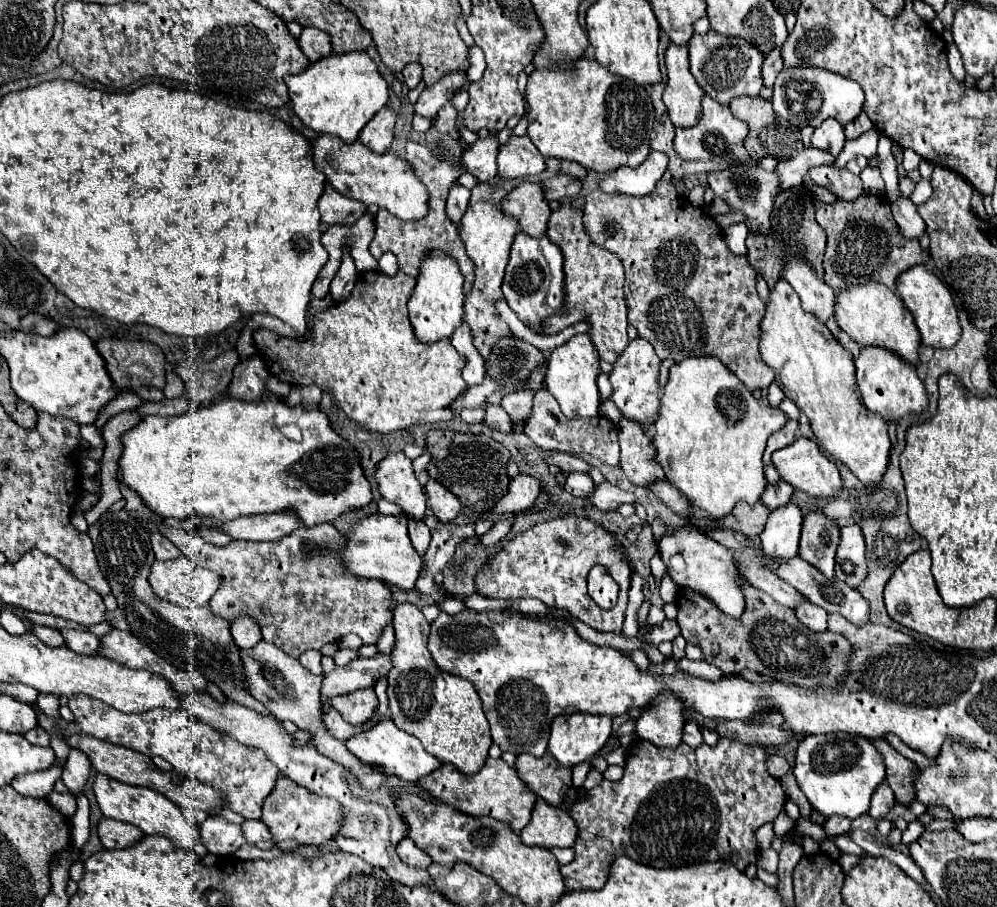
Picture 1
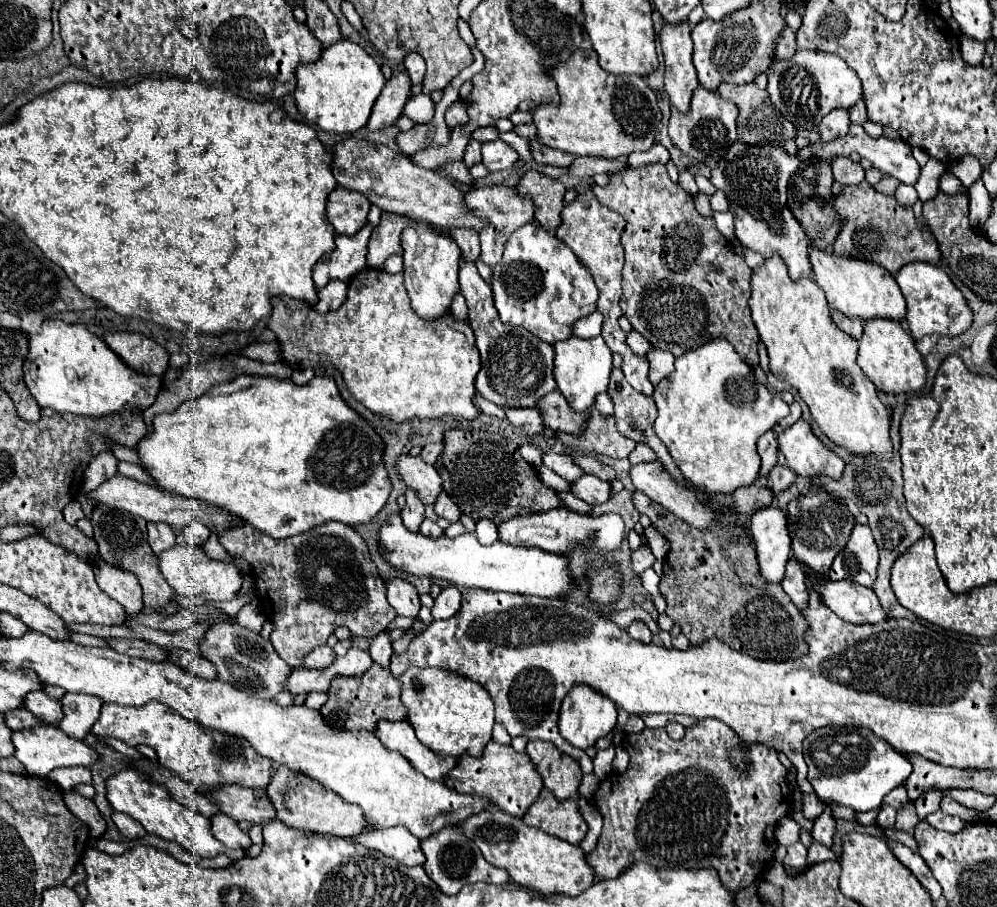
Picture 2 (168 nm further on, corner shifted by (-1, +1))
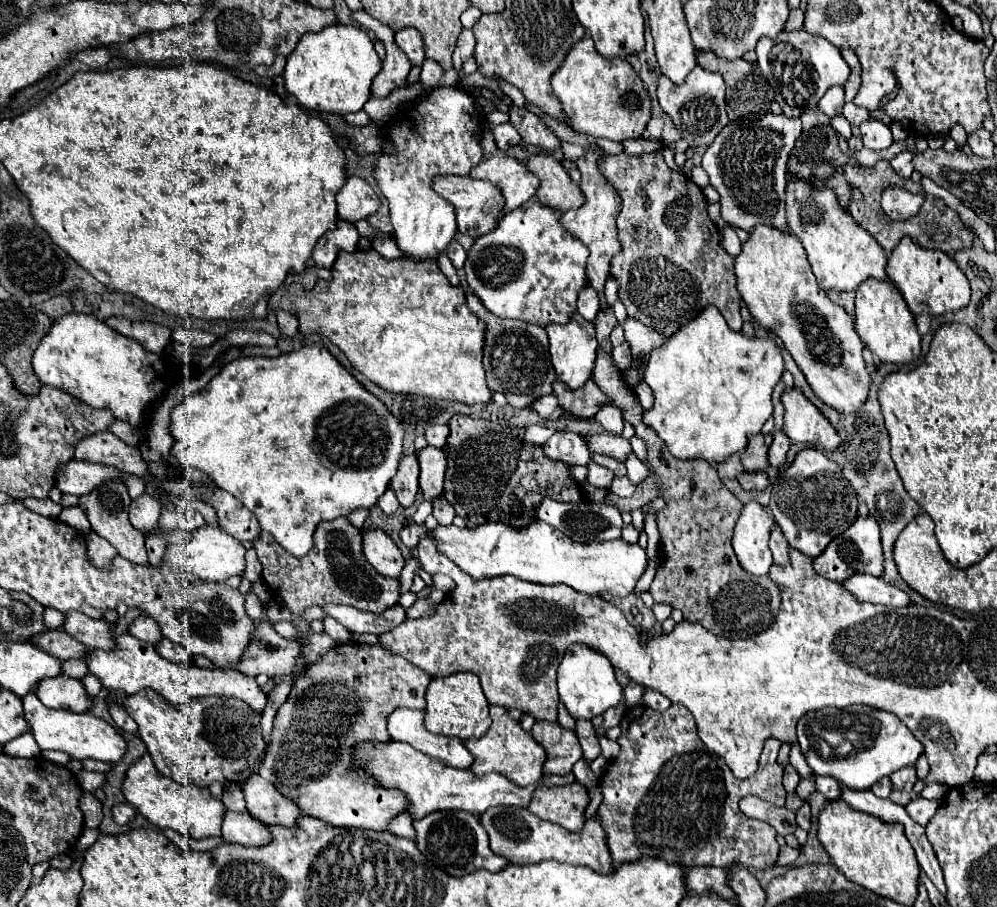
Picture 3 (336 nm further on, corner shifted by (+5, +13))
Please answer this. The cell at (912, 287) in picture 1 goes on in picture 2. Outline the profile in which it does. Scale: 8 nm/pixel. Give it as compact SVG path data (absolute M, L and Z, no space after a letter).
M925 261L907 263L903 265L903 269L897 271L895 281L903 291L903 297L907 303L905 323L915 339L921 339L923 335L931 335L931 333L953 337L953 335L961 335L971 327L973 323L971 307L967 305L963 293L949 279L949 275L937 265L931 265Z

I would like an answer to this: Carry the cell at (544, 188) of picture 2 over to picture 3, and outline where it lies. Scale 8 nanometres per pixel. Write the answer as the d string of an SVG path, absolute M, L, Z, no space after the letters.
M531 155L525 167L541 181L537 189L541 205L565 213L569 209L577 209L585 201L579 185L569 179L567 169L551 155Z

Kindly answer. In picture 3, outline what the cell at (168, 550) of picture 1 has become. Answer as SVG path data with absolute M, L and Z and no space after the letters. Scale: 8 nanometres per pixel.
M143 493L141 497L133 499L129 507L129 521L133 523L135 529L143 533L151 533L153 529L157 529L159 517L161 517L161 505L157 503L155 497Z

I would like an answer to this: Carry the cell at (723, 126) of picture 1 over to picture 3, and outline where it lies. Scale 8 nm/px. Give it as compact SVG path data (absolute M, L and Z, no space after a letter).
M695 67L683 85L675 87L669 79L663 75L659 77L659 87L657 87L657 97L661 109L671 117L675 129L681 133L681 137L691 145L691 147L709 147L717 133L729 123L727 119L727 103L725 103L725 83L717 73L711 73L703 67Z

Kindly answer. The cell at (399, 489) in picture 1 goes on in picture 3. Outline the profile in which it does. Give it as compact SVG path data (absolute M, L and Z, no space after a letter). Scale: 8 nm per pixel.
M425 447L417 451L417 461L421 467L419 487L427 501L433 501L443 493L445 479L445 453L437 447Z

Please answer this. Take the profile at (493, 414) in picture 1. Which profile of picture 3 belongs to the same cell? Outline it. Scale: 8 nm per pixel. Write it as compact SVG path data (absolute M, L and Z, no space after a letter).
M547 395L547 397L539 397L531 407L531 411L535 411L539 417L543 419L559 419L563 415L563 409L557 405L555 395Z

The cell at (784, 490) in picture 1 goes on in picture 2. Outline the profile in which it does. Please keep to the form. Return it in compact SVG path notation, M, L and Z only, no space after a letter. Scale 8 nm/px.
M775 465L775 467L771 469L771 473L767 475L767 487L769 487L773 493L785 491L793 481L795 481L795 473L793 473L787 465Z

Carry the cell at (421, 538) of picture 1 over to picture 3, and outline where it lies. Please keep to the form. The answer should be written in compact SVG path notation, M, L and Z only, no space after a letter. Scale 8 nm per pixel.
M407 455L399 463L399 471L391 481L391 487L397 493L397 499L403 507L411 507L415 501L415 495L419 491L419 463L415 455Z

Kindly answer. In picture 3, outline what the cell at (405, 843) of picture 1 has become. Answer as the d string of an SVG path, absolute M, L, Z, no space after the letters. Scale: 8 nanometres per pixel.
M407 811L399 813L397 817L393 817L391 823L389 823L389 829L387 829L387 831L393 833L393 835L397 835L397 837L415 839L415 829L411 827L411 817L409 817Z

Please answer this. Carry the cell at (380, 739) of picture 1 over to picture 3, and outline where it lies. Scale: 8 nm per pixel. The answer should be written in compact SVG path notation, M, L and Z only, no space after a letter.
M395 709L387 717L387 731L395 741L409 743L417 751L455 769L467 769L473 761L465 743L455 737L437 737L423 727L423 711Z

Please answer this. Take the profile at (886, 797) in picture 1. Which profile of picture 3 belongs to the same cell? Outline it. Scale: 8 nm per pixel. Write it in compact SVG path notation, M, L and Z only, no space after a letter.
M903 767L903 769L895 771L889 779L893 783L893 789L897 789L897 791L911 791L915 781L917 781L917 775L915 775L913 767Z

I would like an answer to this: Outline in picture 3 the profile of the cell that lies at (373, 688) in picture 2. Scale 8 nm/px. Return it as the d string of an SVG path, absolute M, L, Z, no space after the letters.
M345 643L333 647L317 665L309 667L305 677L301 677L287 701L279 707L275 715L275 725L271 733L271 747L263 765L259 767L259 775L271 781L283 797L297 801L297 807L303 815L313 815L317 819L329 821L337 827L361 827L373 831L385 831L389 819L405 811L405 797L397 791L381 789L371 785L371 779L363 773L349 771L349 751L359 741L389 741L389 733L385 727L385 717L397 707L423 709L425 699L423 693L431 681L423 669L413 667L403 657L391 655L381 645L357 645Z

